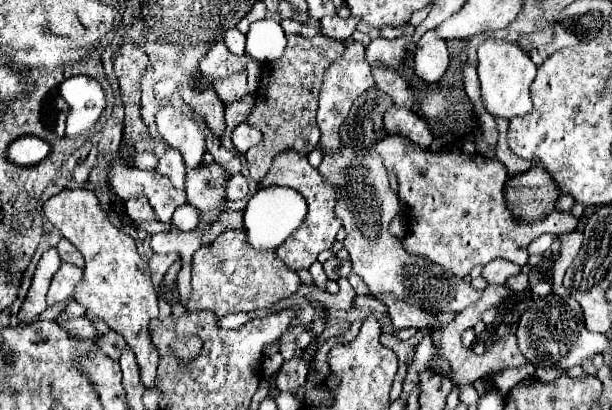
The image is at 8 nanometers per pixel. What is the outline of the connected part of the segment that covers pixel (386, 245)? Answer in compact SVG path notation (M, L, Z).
M343 146L339 152L323 156L319 172L329 184L337 186L335 212L347 230L343 244L349 250L353 272L363 278L373 296L389 294L427 312L461 312L481 298L481 290L477 292L465 280L457 280L457 276L445 272L439 264L405 252L401 240L389 232L391 220L401 212L401 202L391 190L385 166L377 154Z

